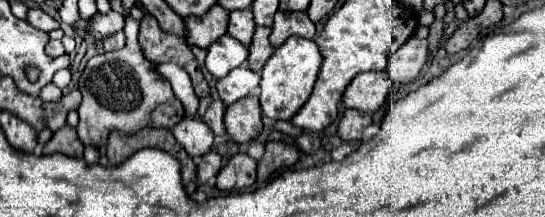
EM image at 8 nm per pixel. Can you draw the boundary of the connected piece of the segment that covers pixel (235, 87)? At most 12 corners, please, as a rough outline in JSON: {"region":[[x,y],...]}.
{"region":[[241,65],[217,81],[225,105],[247,97],[259,75]]}

